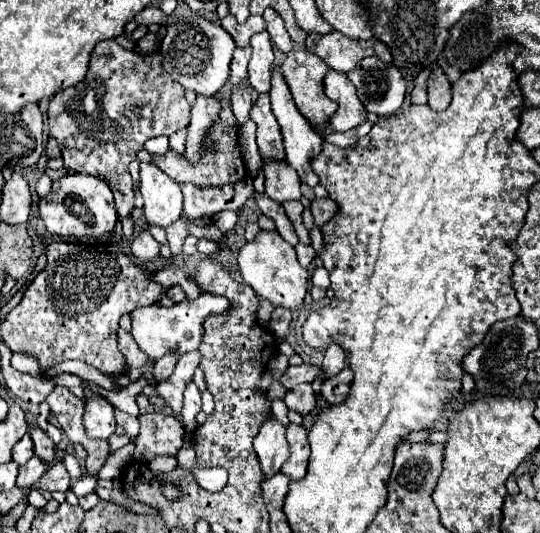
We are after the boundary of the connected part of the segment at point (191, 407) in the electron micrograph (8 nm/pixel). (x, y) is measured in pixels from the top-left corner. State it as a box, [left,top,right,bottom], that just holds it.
[182,382,202,432]

